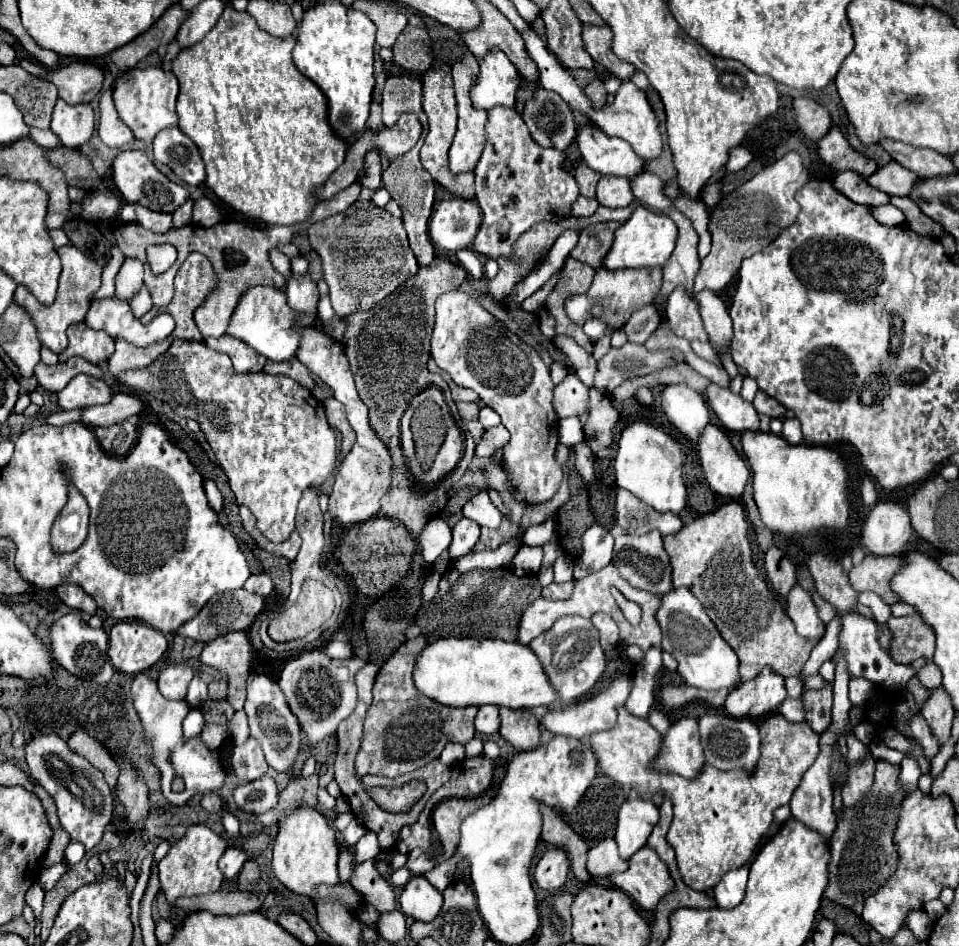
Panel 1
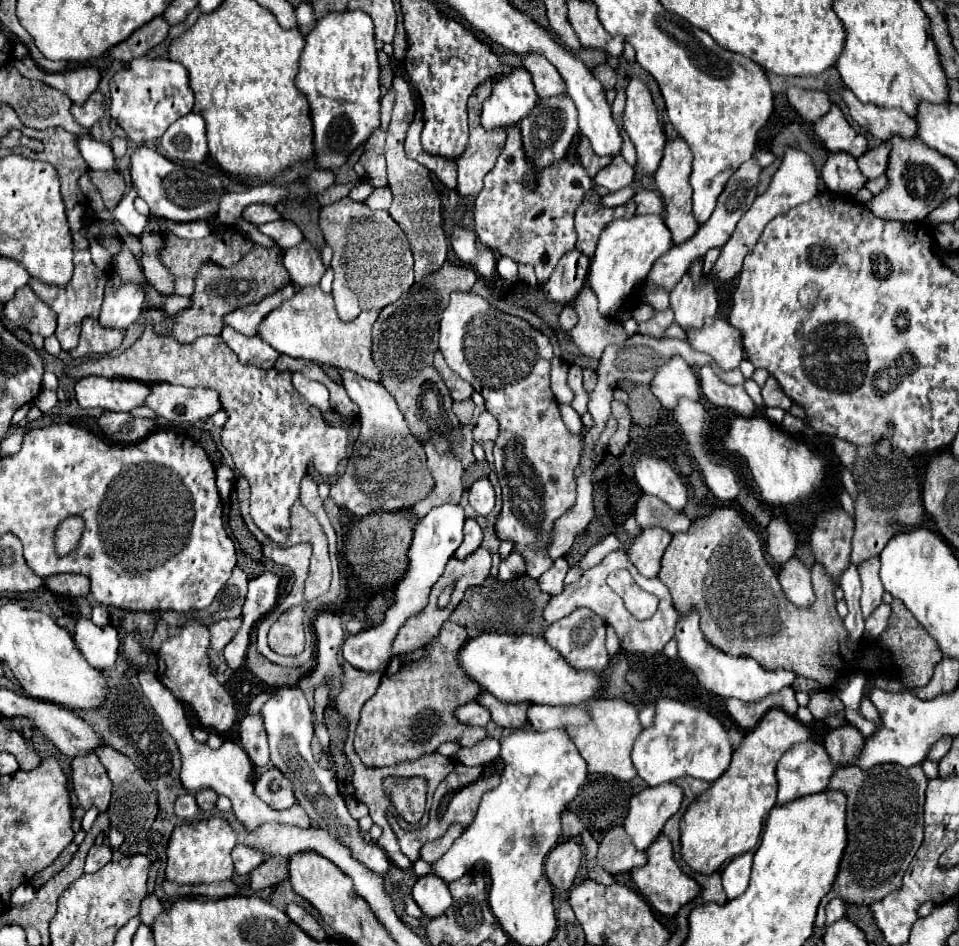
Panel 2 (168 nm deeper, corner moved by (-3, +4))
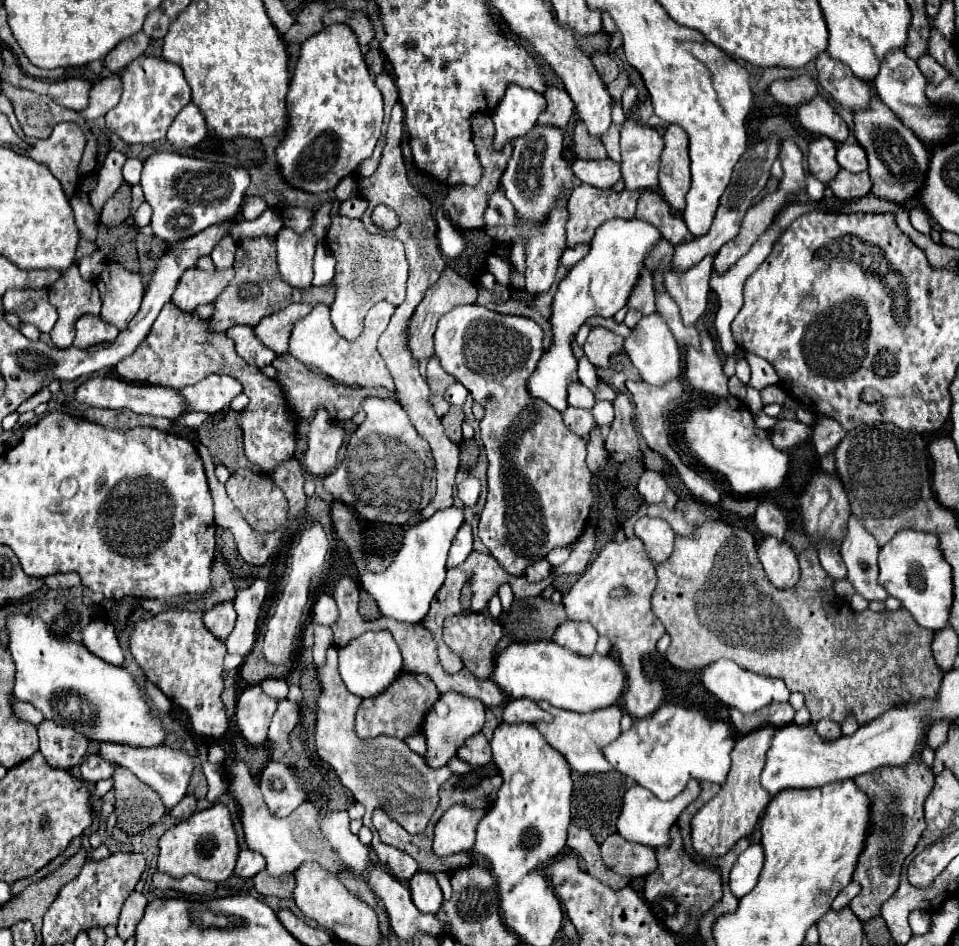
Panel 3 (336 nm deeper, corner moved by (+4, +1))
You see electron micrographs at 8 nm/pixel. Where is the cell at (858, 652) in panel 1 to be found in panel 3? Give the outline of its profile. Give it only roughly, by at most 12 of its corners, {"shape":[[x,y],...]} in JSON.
{"shape":[[850,515],[840,553],[848,581],[868,601],[884,601],[876,539]]}

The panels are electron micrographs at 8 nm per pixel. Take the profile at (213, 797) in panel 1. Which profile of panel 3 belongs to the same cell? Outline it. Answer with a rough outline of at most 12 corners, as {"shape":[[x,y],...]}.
{"shape":[[184,797],[168,813],[188,819],[196,811],[196,799]]}

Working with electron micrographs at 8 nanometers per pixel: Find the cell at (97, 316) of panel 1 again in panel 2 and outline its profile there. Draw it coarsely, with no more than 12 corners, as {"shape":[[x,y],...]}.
{"shape":[[111,272],[97,320],[127,330],[139,318],[145,296]]}

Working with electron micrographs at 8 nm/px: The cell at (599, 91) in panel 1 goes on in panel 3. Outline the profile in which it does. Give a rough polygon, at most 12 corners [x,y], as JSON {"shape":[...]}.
{"shape":[[596,51],[592,61],[606,85],[616,79],[618,65],[608,53]]}

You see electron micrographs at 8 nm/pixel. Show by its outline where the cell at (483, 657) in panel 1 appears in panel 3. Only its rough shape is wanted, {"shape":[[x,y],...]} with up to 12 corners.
{"shape":[[512,643],[494,681],[510,697],[590,713],[626,689],[618,659]]}

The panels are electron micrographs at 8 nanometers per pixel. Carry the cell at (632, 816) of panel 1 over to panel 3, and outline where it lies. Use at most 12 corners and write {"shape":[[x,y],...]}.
{"shape":[[700,781],[672,801],[634,785],[616,831],[626,841],[668,845],[670,827],[698,795]]}

